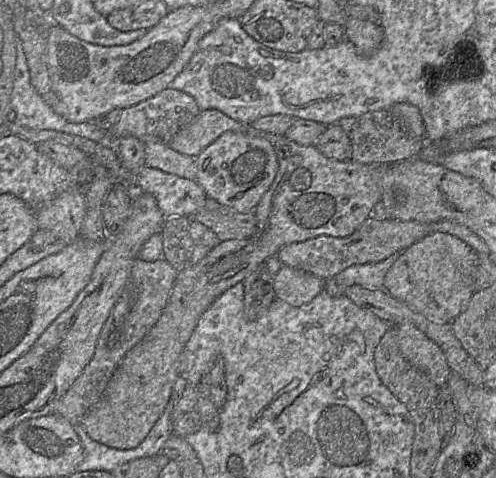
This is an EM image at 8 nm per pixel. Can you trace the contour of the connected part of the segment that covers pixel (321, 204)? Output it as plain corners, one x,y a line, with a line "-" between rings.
218,109
200,112
169,141
175,151
197,157
200,152
226,131
243,132
249,135
263,135
274,147
279,168
273,183
263,194
254,209
257,232
250,238
221,241
197,264
178,272
170,297
159,320
144,338
127,352
101,398
89,408
82,418
88,435
95,441
120,450
137,447
148,435
162,415
171,396
178,372
179,357
202,314
214,300
239,282
244,283
244,310
249,320
256,320
269,308
276,298
274,276
265,265
265,260
275,256
280,249
294,242
305,241
320,235
347,237
371,215
374,206
381,200
382,180
389,164
362,164
353,160
339,161
326,157
315,145
301,145
285,136
258,131
248,124
237,121

